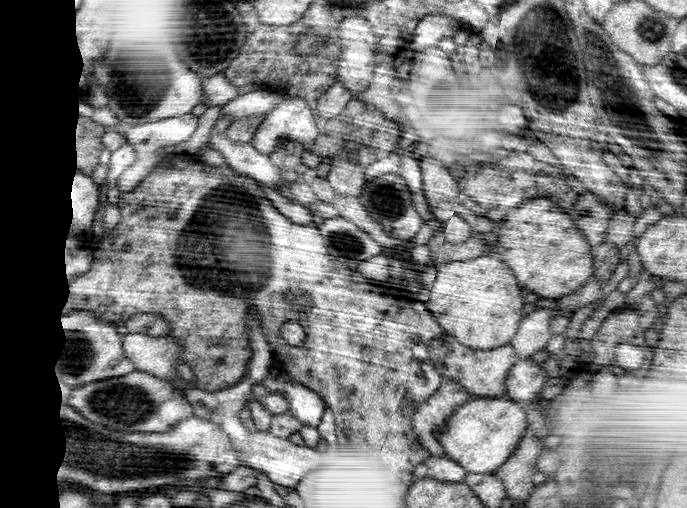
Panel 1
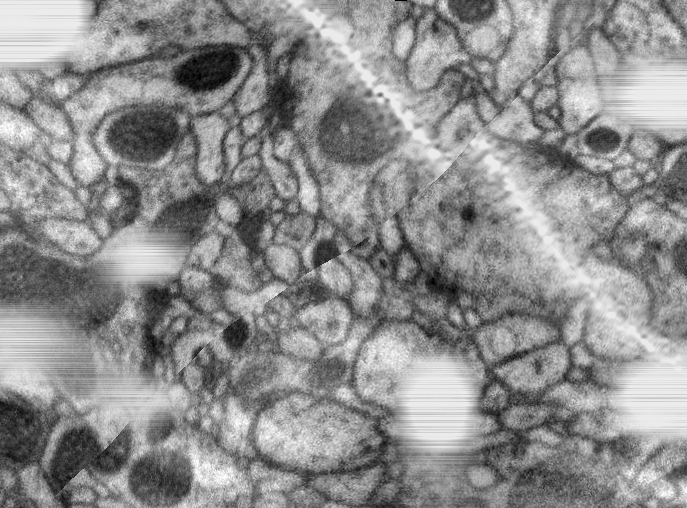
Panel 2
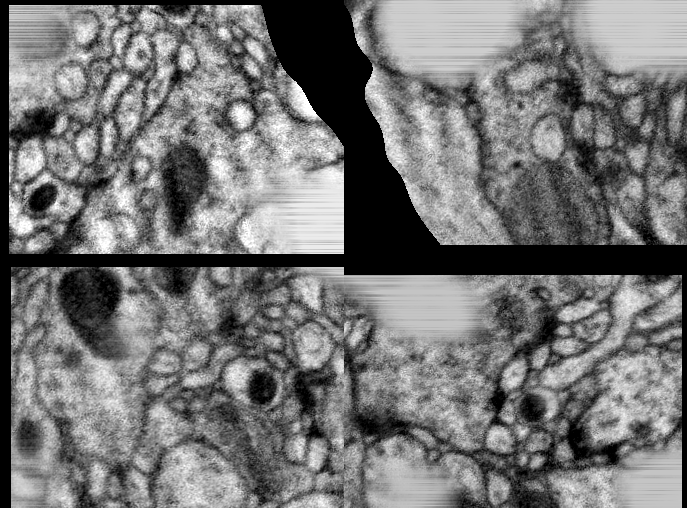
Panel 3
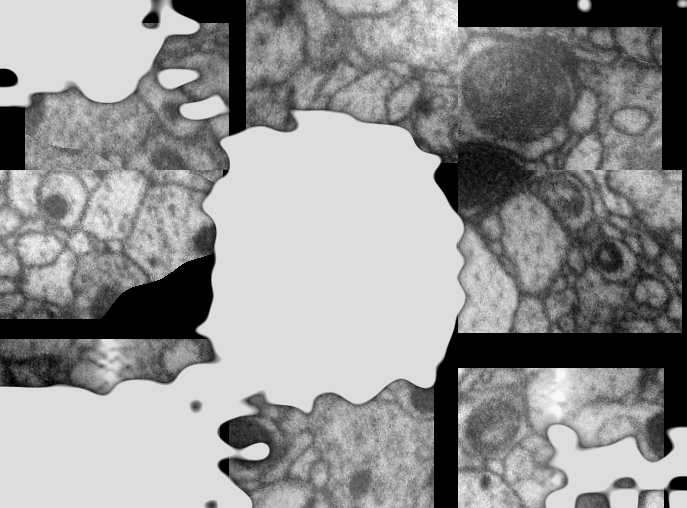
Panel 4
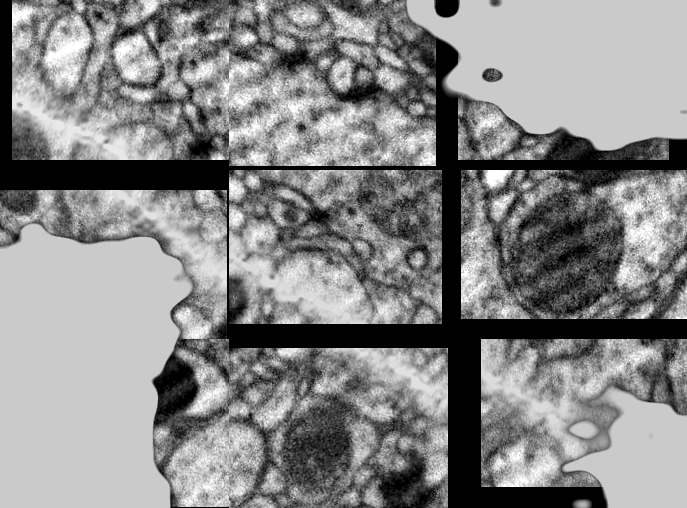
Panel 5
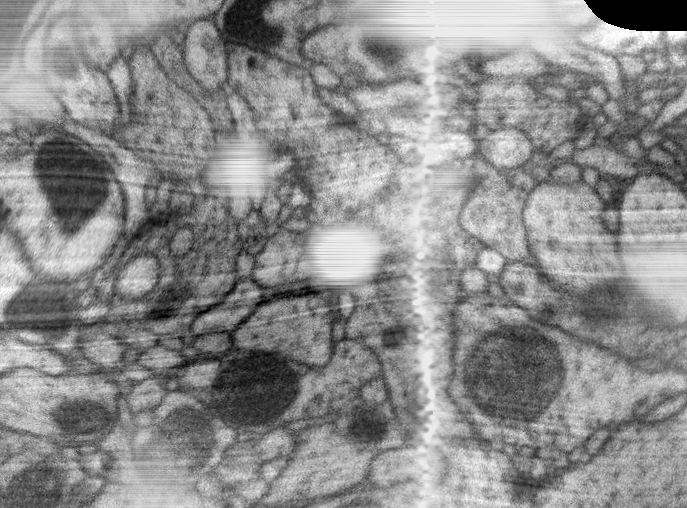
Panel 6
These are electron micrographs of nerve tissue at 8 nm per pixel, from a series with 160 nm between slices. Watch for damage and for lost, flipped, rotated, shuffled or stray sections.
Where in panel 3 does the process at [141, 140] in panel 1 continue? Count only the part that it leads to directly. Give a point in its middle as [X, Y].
[165, 44]

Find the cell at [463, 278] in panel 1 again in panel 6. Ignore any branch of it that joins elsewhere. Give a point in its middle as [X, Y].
[298, 325]

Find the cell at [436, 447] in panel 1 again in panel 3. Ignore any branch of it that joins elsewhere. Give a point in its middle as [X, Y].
[344, 380]

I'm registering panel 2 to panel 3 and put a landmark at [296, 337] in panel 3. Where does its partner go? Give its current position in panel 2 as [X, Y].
[178, 308]

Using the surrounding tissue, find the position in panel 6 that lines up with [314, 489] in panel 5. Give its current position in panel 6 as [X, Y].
[171, 458]

